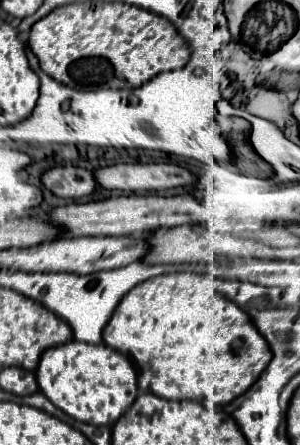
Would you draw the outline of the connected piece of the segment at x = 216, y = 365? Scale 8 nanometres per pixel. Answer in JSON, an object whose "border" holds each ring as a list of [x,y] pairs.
{"border":[[[169,273],[145,281],[145,285],[137,285],[117,307],[115,317],[111,317],[105,327],[103,341],[139,365],[139,387],[143,391],[171,401],[197,399],[211,411],[225,415],[219,405],[231,403],[257,381],[271,361],[271,349],[245,311],[227,301],[213,287],[205,287],[203,277],[205,275],[199,273]]]}

